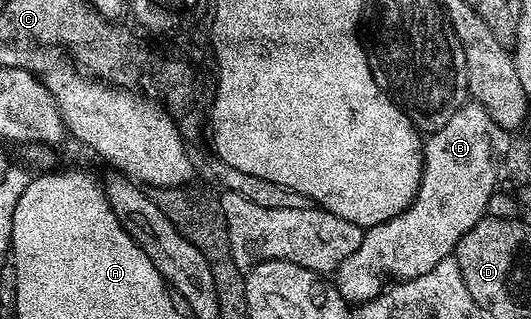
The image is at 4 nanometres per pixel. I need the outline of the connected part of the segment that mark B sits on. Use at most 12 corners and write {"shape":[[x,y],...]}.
{"shape":[[483,105],[426,138],[419,193],[335,270],[372,301],[452,256],[512,142]]}

